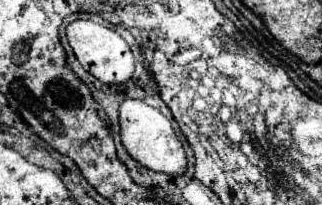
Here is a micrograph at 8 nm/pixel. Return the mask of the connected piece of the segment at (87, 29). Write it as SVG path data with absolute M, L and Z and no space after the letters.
M72 21L66 29L70 47L74 49L80 65L92 73L96 79L100 79L102 83L124 83L132 77L134 73L134 57L132 57L132 49L128 47L128 43L110 27L94 23L94 21Z

